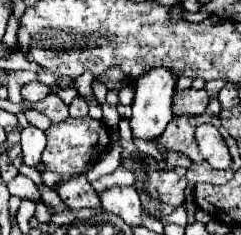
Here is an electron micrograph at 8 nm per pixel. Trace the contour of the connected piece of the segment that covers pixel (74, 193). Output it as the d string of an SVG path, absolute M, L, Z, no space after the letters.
M79 173L79 177L71 177L63 181L63 185L55 185L57 195L67 203L71 209L83 209L83 207L101 207L101 199L89 185L85 173Z

